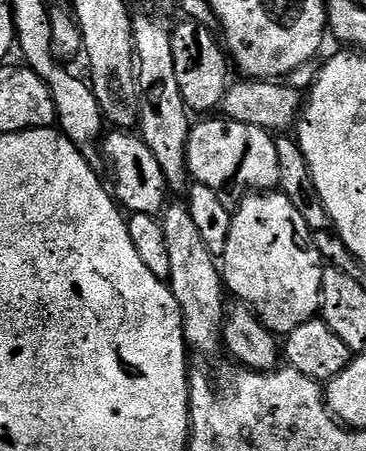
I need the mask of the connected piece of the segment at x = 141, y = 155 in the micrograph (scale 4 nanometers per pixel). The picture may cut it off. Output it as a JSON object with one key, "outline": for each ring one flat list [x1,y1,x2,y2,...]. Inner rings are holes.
{"outline":[[124,128,113,130,116,131,113,134,111,131,103,139,102,154,106,159,106,166,108,162,109,168,112,169,110,186,114,191,115,201,128,214,163,215,170,202,170,191,168,181,162,176,162,168,154,157,154,152,150,152,150,148,144,143,139,133,127,134]]}

